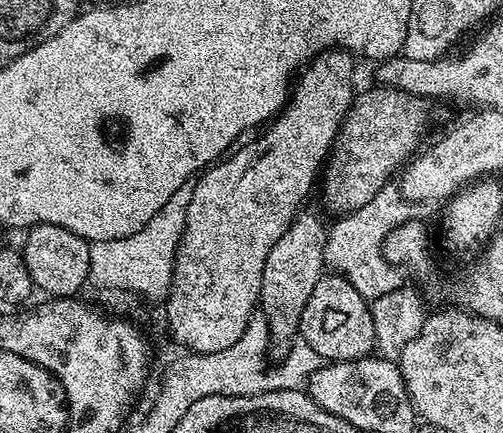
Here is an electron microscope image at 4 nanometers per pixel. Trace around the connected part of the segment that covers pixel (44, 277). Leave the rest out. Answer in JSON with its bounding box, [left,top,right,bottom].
[21,224,91,298]

